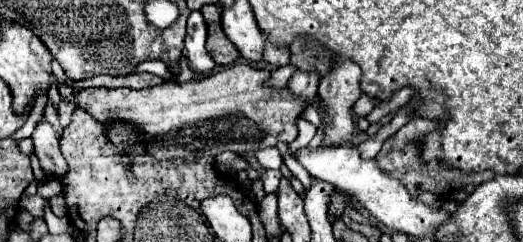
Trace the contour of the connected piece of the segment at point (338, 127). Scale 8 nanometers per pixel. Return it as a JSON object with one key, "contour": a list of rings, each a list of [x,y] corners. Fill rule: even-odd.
{"contour":[[[340,60],[334,62],[332,72],[326,74],[320,80],[318,94],[324,104],[324,118],[322,118],[322,130],[324,130],[324,140],[322,146],[328,146],[328,142],[348,142],[352,144],[352,134],[354,134],[354,122],[352,122],[352,104],[360,98],[360,68],[352,60]]]}

